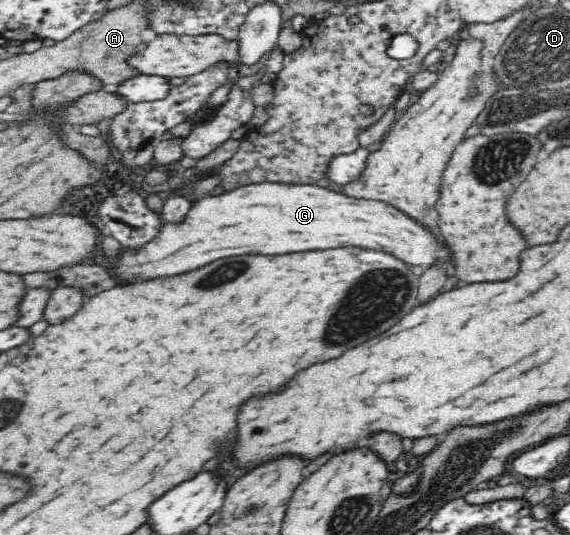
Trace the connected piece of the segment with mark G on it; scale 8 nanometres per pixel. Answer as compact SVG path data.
M251 184L239 190L231 190L223 196L205 197L191 206L185 220L180 224L165 224L159 234L137 250L126 250L114 269L107 268L113 275L119 275L123 285L126 282L149 280L157 276L173 276L181 272L195 270L205 266L217 258L239 256L239 254L289 254L289 252L305 252L305 250L329 250L335 246L359 246L363 250L380 250L401 260L409 266L433 268L437 264L453 264L451 248L439 240L427 226L419 224L407 213L395 206L378 200L353 198L319 185L301 184Z

